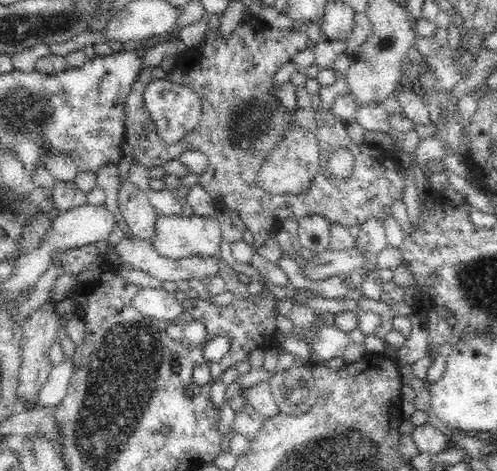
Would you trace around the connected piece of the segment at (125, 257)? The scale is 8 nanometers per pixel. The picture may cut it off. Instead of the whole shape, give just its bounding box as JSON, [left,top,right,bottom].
[113,232,221,282]

